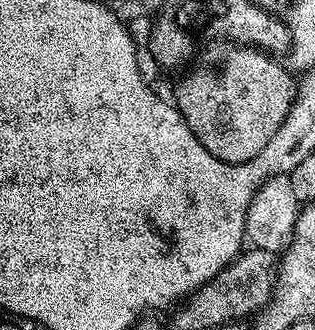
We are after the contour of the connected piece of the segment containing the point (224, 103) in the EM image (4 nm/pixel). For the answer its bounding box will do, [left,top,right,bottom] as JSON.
[175,44,299,162]

